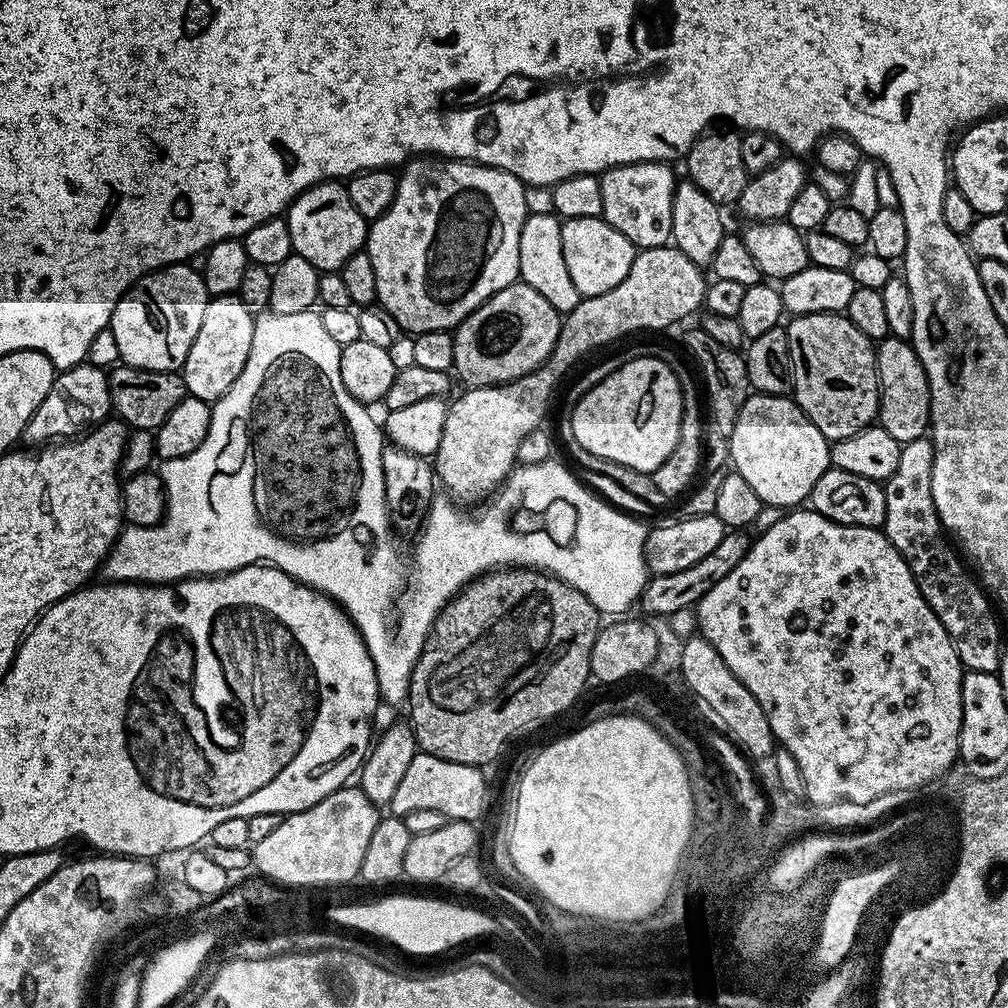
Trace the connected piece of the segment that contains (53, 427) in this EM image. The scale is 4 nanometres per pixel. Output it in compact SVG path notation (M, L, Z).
M82 363L56 373L50 394L42 398L42 406L34 410L30 422L24 427L23 443L44 446L61 438L75 438L93 426L103 424L112 412L112 399L108 385L108 372L90 363Z

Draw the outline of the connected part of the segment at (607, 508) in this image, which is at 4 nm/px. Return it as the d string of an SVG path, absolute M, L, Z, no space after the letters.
M269 310L259 313L259 315L255 317L256 325L254 326L254 342L250 342L250 358L246 358L246 366L242 366L242 374L238 374L238 378L234 382L234 386L230 386L230 390L226 390L226 394L220 400L215 401L215 403L211 405L212 417L210 418L210 430L206 434L206 438L202 442L202 446L198 446L198 450L194 450L182 458L165 460L159 465L158 471L160 477L164 480L164 488L168 492L168 510L164 513L164 519L161 520L159 524L146 526L145 528L133 528L128 526L121 531L119 540L117 540L115 546L112 547L111 552L108 554L108 559L105 560L102 565L102 572L105 572L105 574L108 575L105 577L107 577L109 581L123 582L125 584L174 584L178 580L191 580L198 576L218 576L225 572L233 572L239 568L245 568L251 564L259 564L261 562L270 564L274 568L281 568L281 570L283 570L286 574L290 574L295 580L300 581L301 584L305 584L307 588L315 588L316 591L323 592L324 595L329 596L331 600L336 601L336 603L339 604L340 607L343 608L344 611L356 621L356 629L360 632L361 638L364 639L364 645L368 647L368 653L374 662L374 670L376 671L378 686L380 687L380 698L385 705L403 705L405 701L407 701L408 687L410 686L412 671L418 662L418 658L422 654L424 643L428 637L428 631L432 628L432 624L436 620L437 614L440 613L442 608L445 608L446 605L448 605L449 600L454 599L459 594L464 585L470 583L471 580L477 576L483 576L486 572L495 572L498 568L511 568L513 566L518 568L534 568L541 572L547 572L548 575L556 576L559 580L564 580L570 586L577 588L577 590L579 590L582 594L586 594L586 598L590 598L590 602L596 608L597 612L601 614L607 614L607 612L616 612L612 614L627 613L624 611L626 611L631 604L635 605L637 601L639 601L640 594L644 591L644 585L647 584L650 579L648 567L644 564L644 538L646 535L646 528L643 528L643 526L640 525L643 523L641 523L639 519L633 518L631 515L621 512L619 508L613 508L607 500L597 496L591 488L585 488L584 485L581 484L575 476L573 476L567 463L561 462L559 459L556 461L556 458L549 458L547 460L543 460L542 462L538 462L537 464L520 464L519 466L513 468L512 473L504 479L503 484L501 484L491 496L487 497L487 499L485 499L479 507L472 510L477 510L477 512L465 510L463 507L457 506L451 499L448 498L443 498L444 500L440 500L440 498L433 499L432 505L428 507L428 514L424 517L423 525L419 529L418 535L415 537L415 539L417 538L416 549L412 552L412 565L408 568L407 562L404 561L403 554L400 553L399 546L396 545L396 539L398 539L398 536L392 527L392 520L388 517L388 503L386 502L386 494L384 493L384 471L382 470L382 450L384 449L384 445L386 443L386 437L382 431L381 425L378 423L378 420L375 420L375 418L368 413L371 411L369 411L365 405L361 404L360 401L355 400L350 394L350 390L346 390L346 386L342 386L342 370L340 369L340 350L342 345L338 342L334 342L334 338L330 338L330 334L326 331L326 326L322 326L320 312L316 310L309 310L307 312L294 312L291 310L283 311L284 312L275 312L275 310Z

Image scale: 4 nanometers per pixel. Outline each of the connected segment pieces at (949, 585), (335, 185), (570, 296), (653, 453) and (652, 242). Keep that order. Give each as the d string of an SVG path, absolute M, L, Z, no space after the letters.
M931 439L912 440L901 447L894 474L890 474L890 478L882 484L886 494L886 518L882 531L894 546L894 550L902 554L906 566L910 566L910 574L914 574L914 582L918 582L922 598L926 598L938 622L942 622L946 634L956 648L960 663L970 672L982 670L999 673L1002 649L997 613L990 603L987 591L966 567L965 561L958 555L957 549L950 543L944 527L940 524L930 494L931 473Z
M325 182L308 188L288 205L286 219L293 253L303 263L315 266L321 274L339 270L368 243L369 221L354 210L348 189L340 182Z
M553 213L528 215L522 226L518 250L520 280L538 290L538 294L542 294L542 298L546 298L546 302L550 302L556 312L567 314L578 307L582 297L578 286L570 282L570 270L566 270L566 258L562 258L561 223L561 217Z
M640 354L635 359L625 360L620 368L614 370L604 381L598 382L577 401L570 412L572 438L598 458L651 474L658 470L658 466L662 466L662 462L666 462L666 458L670 458L678 442L683 409L678 378L671 366L651 354Z
M643 160L641 164L623 164L617 168L607 168L599 173L602 186L602 218L618 234L626 234L637 250L645 248L662 248L671 241L672 223L674 222L674 190L678 176L671 172L669 165L654 160Z

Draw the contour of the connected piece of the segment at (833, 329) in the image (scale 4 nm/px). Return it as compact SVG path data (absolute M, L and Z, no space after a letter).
M823 312L822 314L810 314L809 316L798 316L787 321L788 341L790 342L790 362L792 363L792 392L794 399L800 409L808 415L810 422L822 430L822 434L829 442L835 442L842 438L850 438L850 434L858 434L858 430L869 427L877 419L880 410L880 379L876 376L876 348L873 341L868 339L858 326L849 322L847 315L834 312Z

